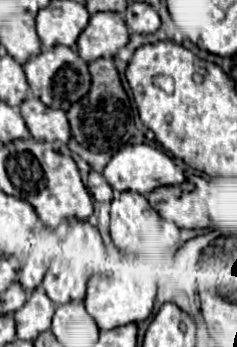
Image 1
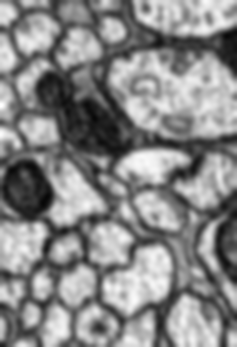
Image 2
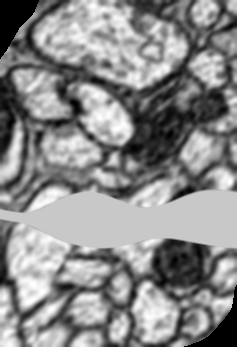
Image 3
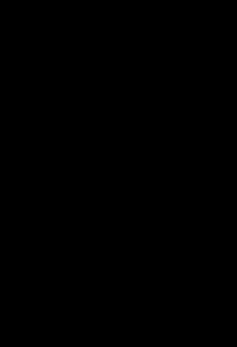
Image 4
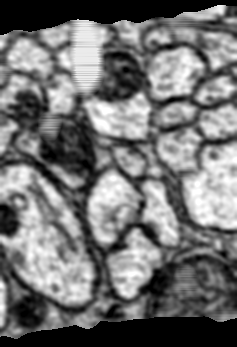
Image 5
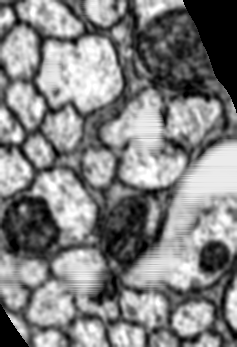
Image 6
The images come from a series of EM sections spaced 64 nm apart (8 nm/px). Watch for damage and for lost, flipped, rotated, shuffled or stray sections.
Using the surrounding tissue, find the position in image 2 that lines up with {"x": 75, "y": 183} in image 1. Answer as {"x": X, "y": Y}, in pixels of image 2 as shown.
{"x": 83, "y": 186}

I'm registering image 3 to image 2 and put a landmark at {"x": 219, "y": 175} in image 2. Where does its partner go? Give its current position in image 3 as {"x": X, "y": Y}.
{"x": 34, "y": 84}

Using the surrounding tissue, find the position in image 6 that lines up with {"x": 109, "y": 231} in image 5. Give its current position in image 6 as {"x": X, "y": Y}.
{"x": 174, "y": 156}

